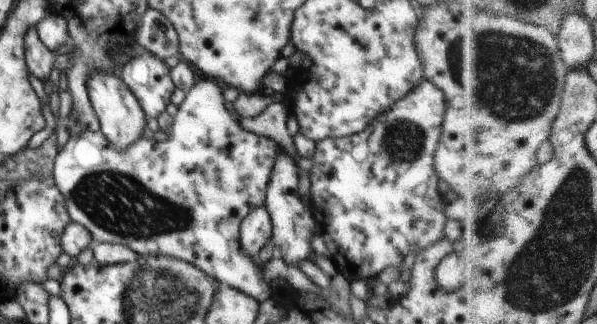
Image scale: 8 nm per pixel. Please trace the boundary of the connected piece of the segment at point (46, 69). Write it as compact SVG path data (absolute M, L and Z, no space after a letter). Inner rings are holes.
M30 26L24 36L25 62L28 71L38 80L46 82L54 68L55 54L40 41L36 26Z

